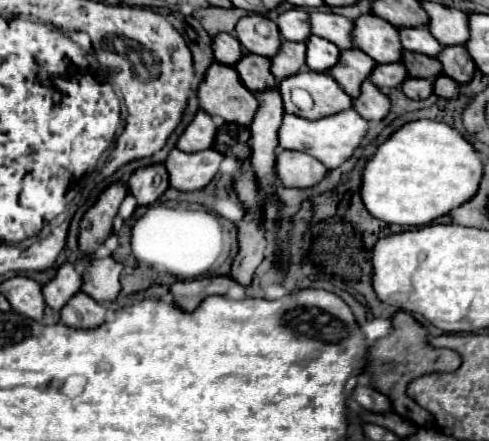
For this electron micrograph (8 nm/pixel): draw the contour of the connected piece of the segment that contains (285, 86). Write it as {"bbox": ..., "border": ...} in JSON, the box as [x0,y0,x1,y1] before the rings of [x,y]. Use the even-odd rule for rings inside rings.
{"bbox":[280,70,352,120],"border":[[[312,70],[284,78],[280,82],[280,96],[284,100],[286,114],[294,114],[302,118],[304,114],[308,114],[310,120],[320,120],[330,114],[338,114],[342,110],[352,108],[352,98],[338,86],[338,82],[334,82],[334,78],[330,78],[330,74],[314,74]],[[294,88],[304,88],[312,94],[314,108],[310,112],[302,112],[294,106],[294,102],[290,100]]]}

